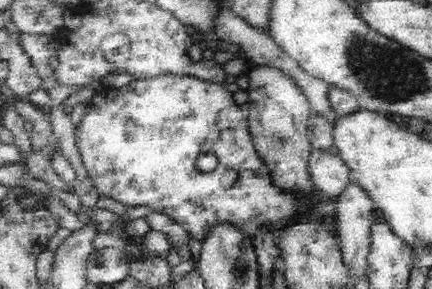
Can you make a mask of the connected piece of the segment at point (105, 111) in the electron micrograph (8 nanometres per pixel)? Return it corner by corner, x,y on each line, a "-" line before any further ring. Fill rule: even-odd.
161,74
151,79
134,79
116,90
108,90
106,97
98,97
96,100
93,100
92,106
87,105
87,110
80,124
75,126
76,142
82,161
87,169
88,177
94,182
96,189
101,193
102,197
119,200
128,207
145,206
152,209
154,212
166,214
173,220
176,220
177,224
180,224
188,234
194,235
196,239
200,239
201,241
206,236
206,233
208,233
208,230
212,228
214,224
218,224
218,222
230,222
252,236
252,234
258,230
260,224
266,224
271,230
280,230
280,228
284,228
285,225
288,225
290,221
294,220
298,213
303,212
311,212
313,217
320,217
320,220
324,220
324,217
328,216
331,216
333,220
335,220
336,204
330,202
322,192
318,191
316,196
312,197
312,208
305,208
304,199
286,195
284,192
280,191
280,189
272,185
268,166
264,165
264,162
254,149
253,140
249,131
248,113
249,107
247,104
237,105
234,101
233,93
228,91
224,84
200,80
199,77
192,75
178,76
175,74
-
209,153
213,153
214,156
216,156
218,166
216,166
214,171
209,173
199,172
195,166
196,160
201,155
207,155

